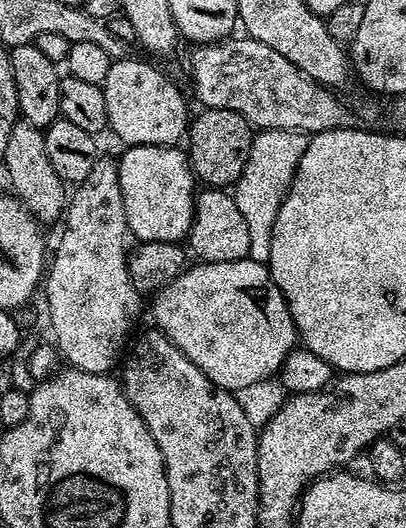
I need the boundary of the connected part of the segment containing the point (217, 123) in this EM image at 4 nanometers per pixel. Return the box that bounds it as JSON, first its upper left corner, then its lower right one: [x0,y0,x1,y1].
[185,107,253,188]

